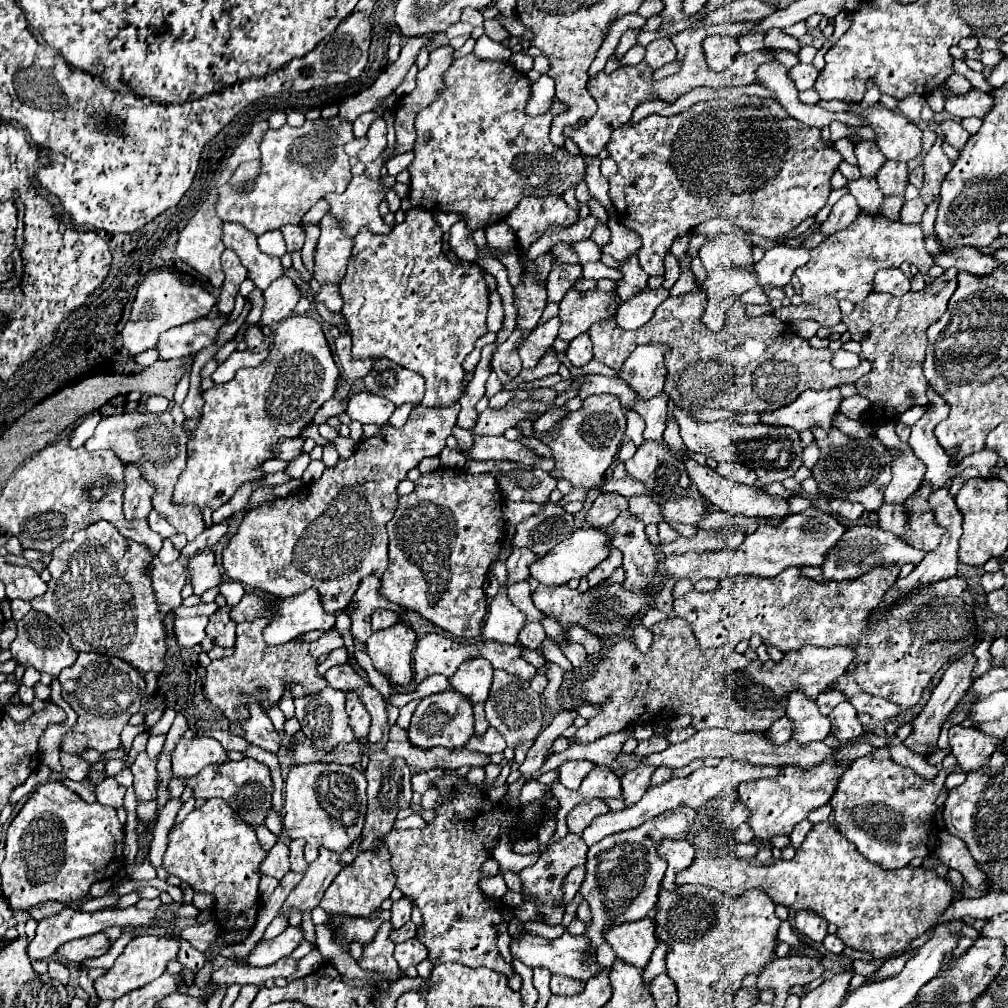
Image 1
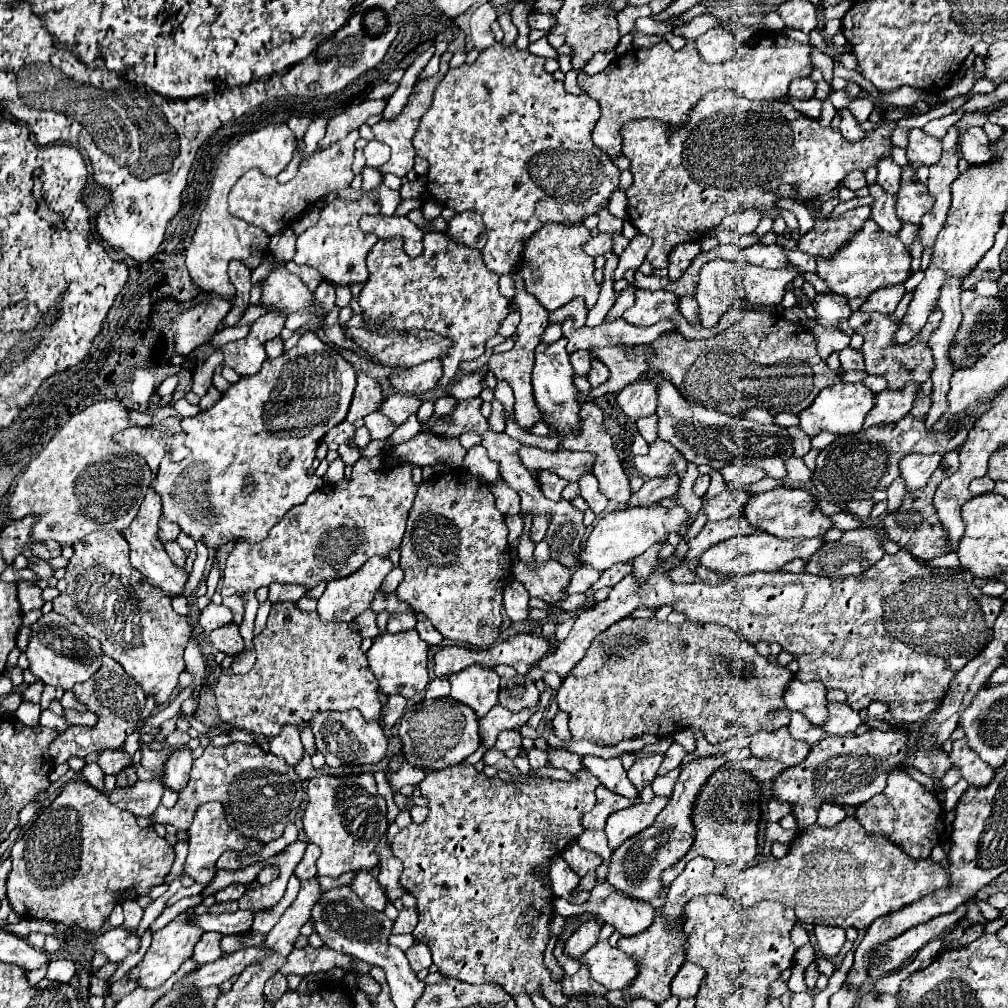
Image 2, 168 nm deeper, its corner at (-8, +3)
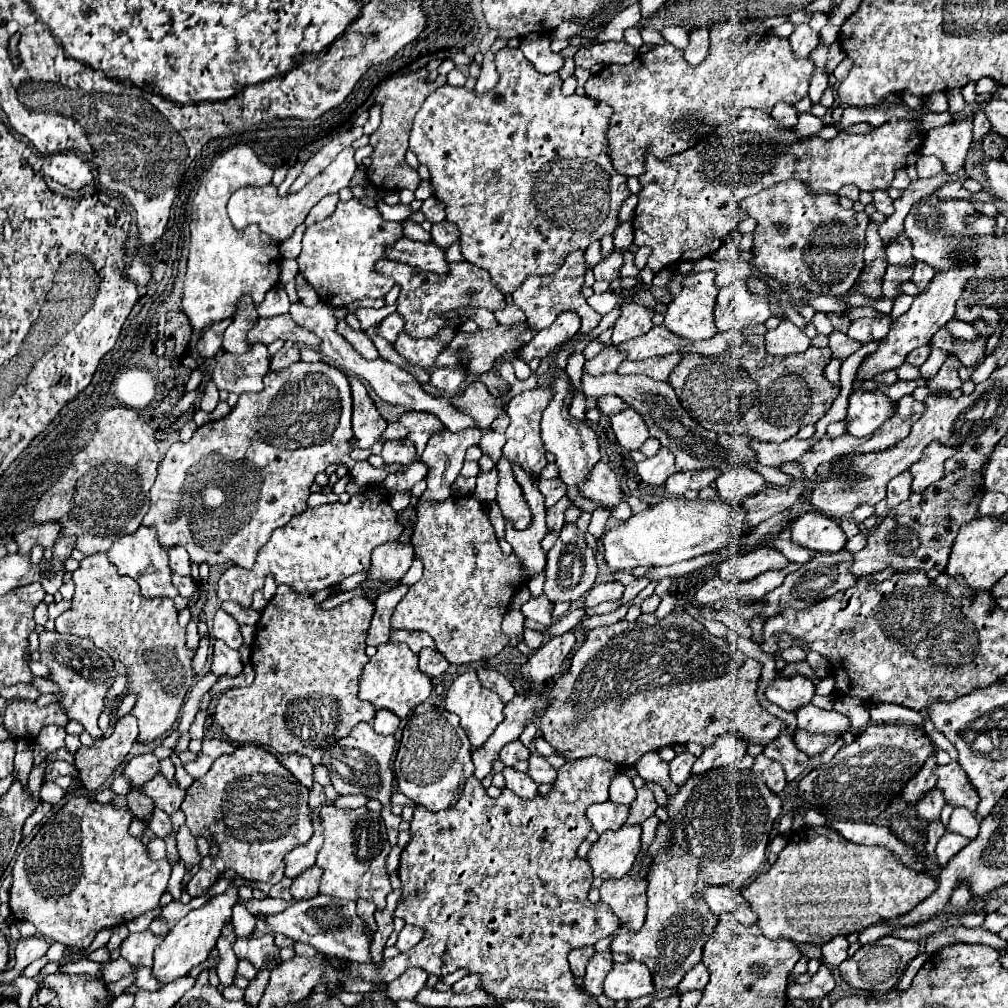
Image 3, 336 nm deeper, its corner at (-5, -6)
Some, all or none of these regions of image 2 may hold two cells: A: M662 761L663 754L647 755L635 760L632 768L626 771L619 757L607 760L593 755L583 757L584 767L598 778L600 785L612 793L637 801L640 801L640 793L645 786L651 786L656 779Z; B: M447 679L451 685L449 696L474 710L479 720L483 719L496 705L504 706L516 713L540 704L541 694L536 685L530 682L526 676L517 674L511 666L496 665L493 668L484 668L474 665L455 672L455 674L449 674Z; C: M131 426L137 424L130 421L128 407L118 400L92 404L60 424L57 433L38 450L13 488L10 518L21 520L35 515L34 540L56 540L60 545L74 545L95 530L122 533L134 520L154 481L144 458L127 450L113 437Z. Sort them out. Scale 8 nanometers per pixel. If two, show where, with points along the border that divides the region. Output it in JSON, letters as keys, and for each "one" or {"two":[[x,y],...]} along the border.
{"A":{"two":[[627,771],[627,778],[635,787],[637,798]]},"B":{"two":[[493,668],[493,671],[500,680],[499,704]]},"C":"one"}

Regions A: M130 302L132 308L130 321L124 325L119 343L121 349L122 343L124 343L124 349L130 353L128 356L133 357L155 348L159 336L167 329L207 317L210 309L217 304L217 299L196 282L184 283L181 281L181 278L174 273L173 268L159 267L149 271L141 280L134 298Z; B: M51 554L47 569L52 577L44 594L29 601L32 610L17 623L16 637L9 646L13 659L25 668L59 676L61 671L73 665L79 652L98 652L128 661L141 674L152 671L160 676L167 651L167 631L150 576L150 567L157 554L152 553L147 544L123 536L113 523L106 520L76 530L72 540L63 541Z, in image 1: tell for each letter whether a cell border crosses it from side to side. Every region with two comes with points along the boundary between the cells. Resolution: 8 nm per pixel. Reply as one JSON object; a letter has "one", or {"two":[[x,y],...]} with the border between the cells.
{"A":"one","B":{"two":[[32,610],[40,610],[56,622],[67,634],[70,644],[78,652]]}}

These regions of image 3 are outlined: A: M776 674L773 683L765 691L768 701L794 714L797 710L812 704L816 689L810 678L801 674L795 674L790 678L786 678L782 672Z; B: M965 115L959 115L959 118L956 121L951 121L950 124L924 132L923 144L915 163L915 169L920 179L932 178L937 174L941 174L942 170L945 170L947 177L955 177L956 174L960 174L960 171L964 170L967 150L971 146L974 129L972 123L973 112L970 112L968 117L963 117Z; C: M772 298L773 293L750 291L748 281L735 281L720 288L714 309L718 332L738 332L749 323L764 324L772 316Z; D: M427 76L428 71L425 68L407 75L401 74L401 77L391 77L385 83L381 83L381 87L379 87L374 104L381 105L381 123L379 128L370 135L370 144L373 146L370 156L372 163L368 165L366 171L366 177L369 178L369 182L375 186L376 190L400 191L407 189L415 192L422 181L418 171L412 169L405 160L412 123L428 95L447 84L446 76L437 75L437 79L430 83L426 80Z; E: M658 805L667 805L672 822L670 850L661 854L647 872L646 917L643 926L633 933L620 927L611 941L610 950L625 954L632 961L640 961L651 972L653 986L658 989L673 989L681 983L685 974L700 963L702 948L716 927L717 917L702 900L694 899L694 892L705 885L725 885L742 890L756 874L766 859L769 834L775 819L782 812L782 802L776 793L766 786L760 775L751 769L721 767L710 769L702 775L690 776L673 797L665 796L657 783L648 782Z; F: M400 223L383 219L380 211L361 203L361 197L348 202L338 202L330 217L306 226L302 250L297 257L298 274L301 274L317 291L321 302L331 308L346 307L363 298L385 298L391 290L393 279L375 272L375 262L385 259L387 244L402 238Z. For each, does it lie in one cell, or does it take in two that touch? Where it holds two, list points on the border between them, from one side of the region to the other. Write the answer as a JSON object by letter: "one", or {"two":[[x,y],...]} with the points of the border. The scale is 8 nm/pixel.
{"A":"one","B":{"two":[[920,154],[933,154],[942,163],[943,169]]},"C":"one","D":"one","E":"one","F":"one"}

